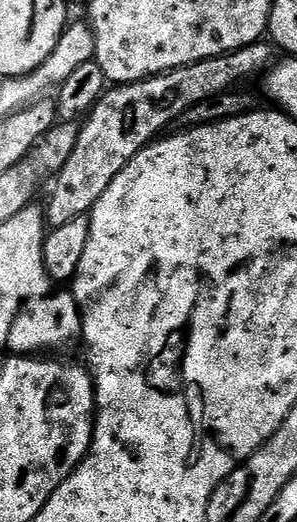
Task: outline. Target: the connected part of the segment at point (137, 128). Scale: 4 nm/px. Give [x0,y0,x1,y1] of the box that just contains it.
[45,42,276,228]

